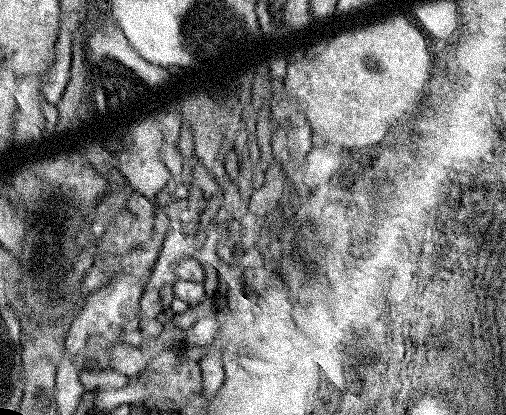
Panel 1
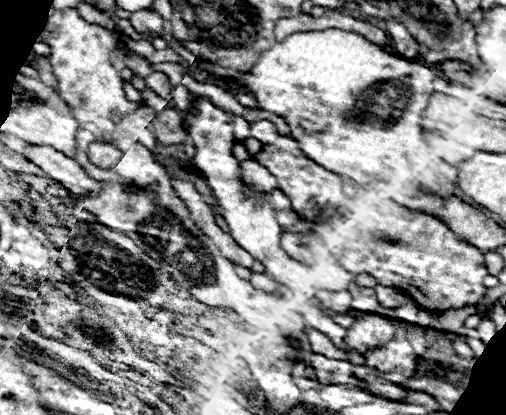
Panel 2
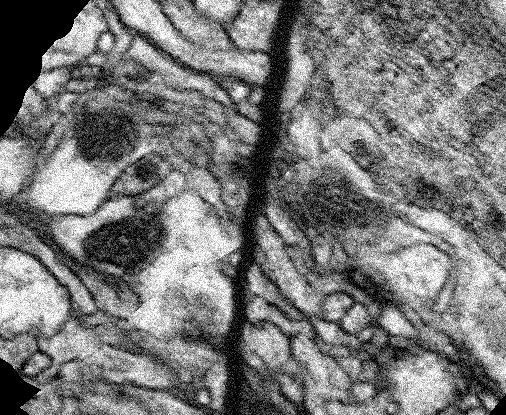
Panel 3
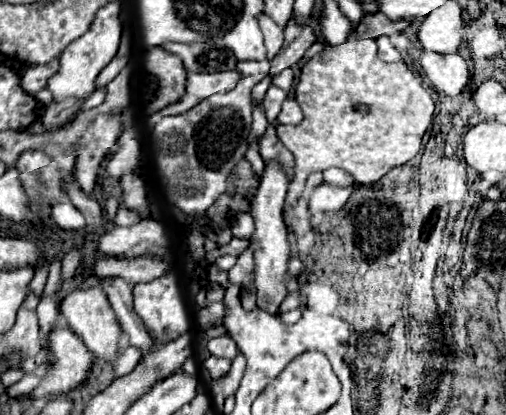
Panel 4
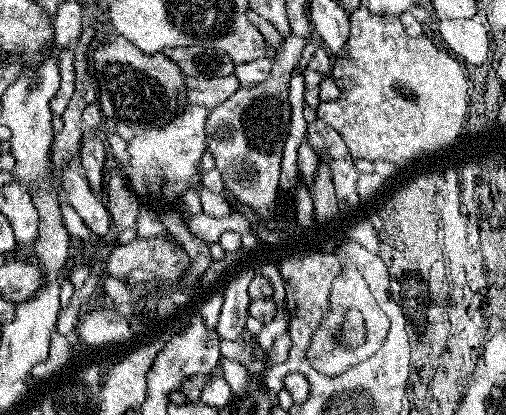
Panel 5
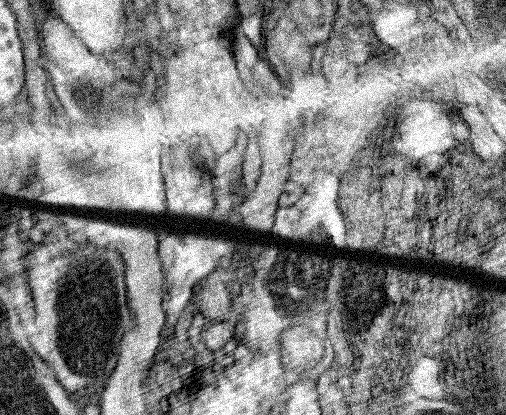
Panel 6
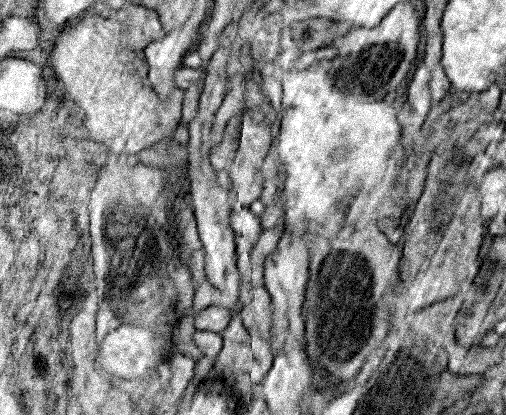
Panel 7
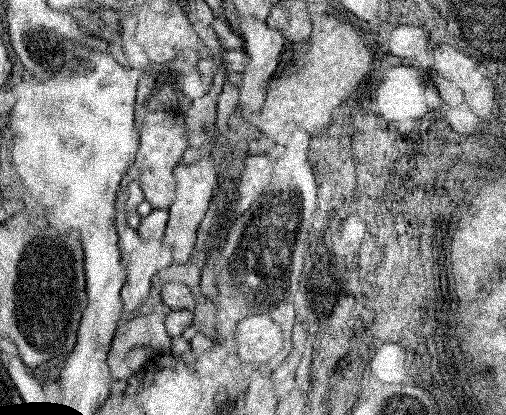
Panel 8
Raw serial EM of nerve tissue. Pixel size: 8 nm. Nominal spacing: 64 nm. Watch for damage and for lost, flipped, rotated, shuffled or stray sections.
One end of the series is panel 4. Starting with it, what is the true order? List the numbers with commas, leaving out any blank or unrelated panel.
4, 5, 1, 3, 7, 8, 6, 2

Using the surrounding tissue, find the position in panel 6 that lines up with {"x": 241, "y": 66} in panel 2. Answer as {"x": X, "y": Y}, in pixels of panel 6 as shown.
{"x": 123, "y": 262}

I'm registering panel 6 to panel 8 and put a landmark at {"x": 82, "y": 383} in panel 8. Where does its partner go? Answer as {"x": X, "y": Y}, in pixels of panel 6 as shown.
{"x": 123, "y": 405}

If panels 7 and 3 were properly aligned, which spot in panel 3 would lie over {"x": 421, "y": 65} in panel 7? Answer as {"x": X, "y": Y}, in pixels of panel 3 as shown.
{"x": 82, "y": 276}

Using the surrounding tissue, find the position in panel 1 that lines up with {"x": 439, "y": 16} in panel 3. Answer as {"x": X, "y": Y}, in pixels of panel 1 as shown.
{"x": 476, "y": 241}

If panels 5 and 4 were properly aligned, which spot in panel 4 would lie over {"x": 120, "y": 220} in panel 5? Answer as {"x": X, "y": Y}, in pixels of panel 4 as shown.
{"x": 109, "y": 207}

